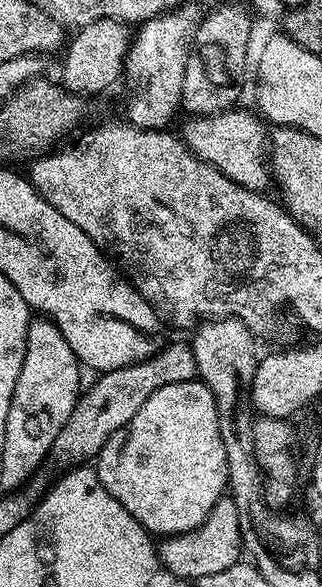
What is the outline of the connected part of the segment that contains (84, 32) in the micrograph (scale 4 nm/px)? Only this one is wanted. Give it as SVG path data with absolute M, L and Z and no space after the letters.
M96 19L81 26L78 33L69 38L62 57L62 77L60 81L71 93L102 93L109 85L114 85L124 73L126 52L130 49L132 29L125 21L116 19Z

